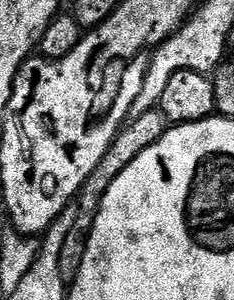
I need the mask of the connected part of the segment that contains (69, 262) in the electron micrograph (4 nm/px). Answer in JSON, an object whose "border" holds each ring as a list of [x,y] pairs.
{"border":[[[154,109],[147,113],[133,115],[117,134],[115,141],[111,141],[111,149],[107,149],[107,153],[103,153],[103,161],[99,161],[99,165],[95,165],[95,173],[91,173],[91,177],[87,177],[87,181],[82,185],[75,200],[77,208],[75,223],[71,225],[71,233],[67,233],[67,241],[63,241],[63,253],[59,253],[59,273],[65,280],[71,281],[77,276],[77,271],[85,256],[89,234],[95,225],[95,217],[99,213],[107,189],[111,189],[111,181],[115,181],[115,177],[119,177],[119,173],[123,173],[123,169],[127,169],[127,165],[131,165],[131,161],[135,161],[135,157],[139,157],[139,153],[143,153],[143,149],[151,149],[151,145],[155,145],[155,141],[159,141],[165,136],[169,132],[170,126],[165,115],[159,109]]]}

